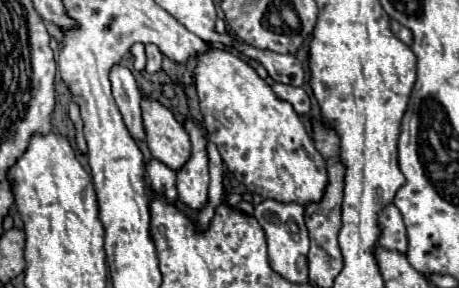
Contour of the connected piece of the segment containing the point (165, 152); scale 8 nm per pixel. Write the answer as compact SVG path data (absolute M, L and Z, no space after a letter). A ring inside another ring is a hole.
M147 95L141 97L141 113L151 155L175 171L181 169L189 161L191 153L185 129L163 103Z

